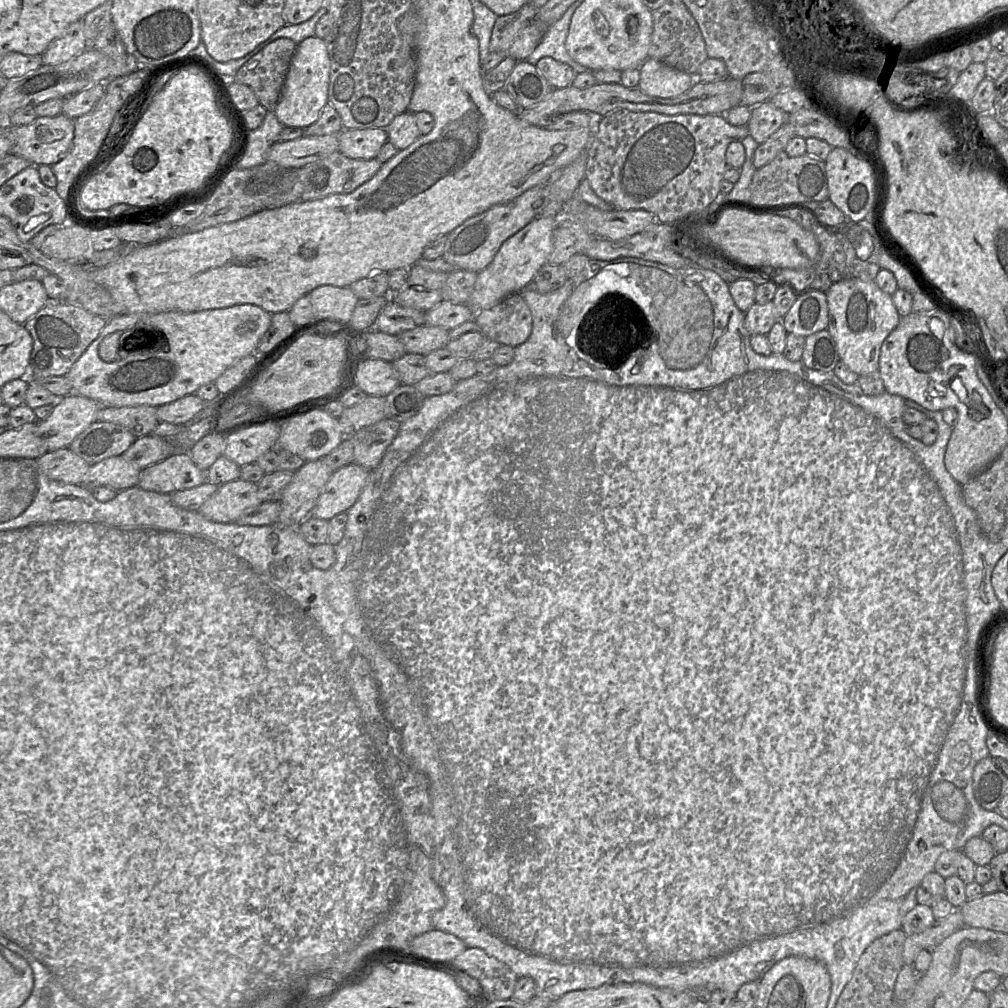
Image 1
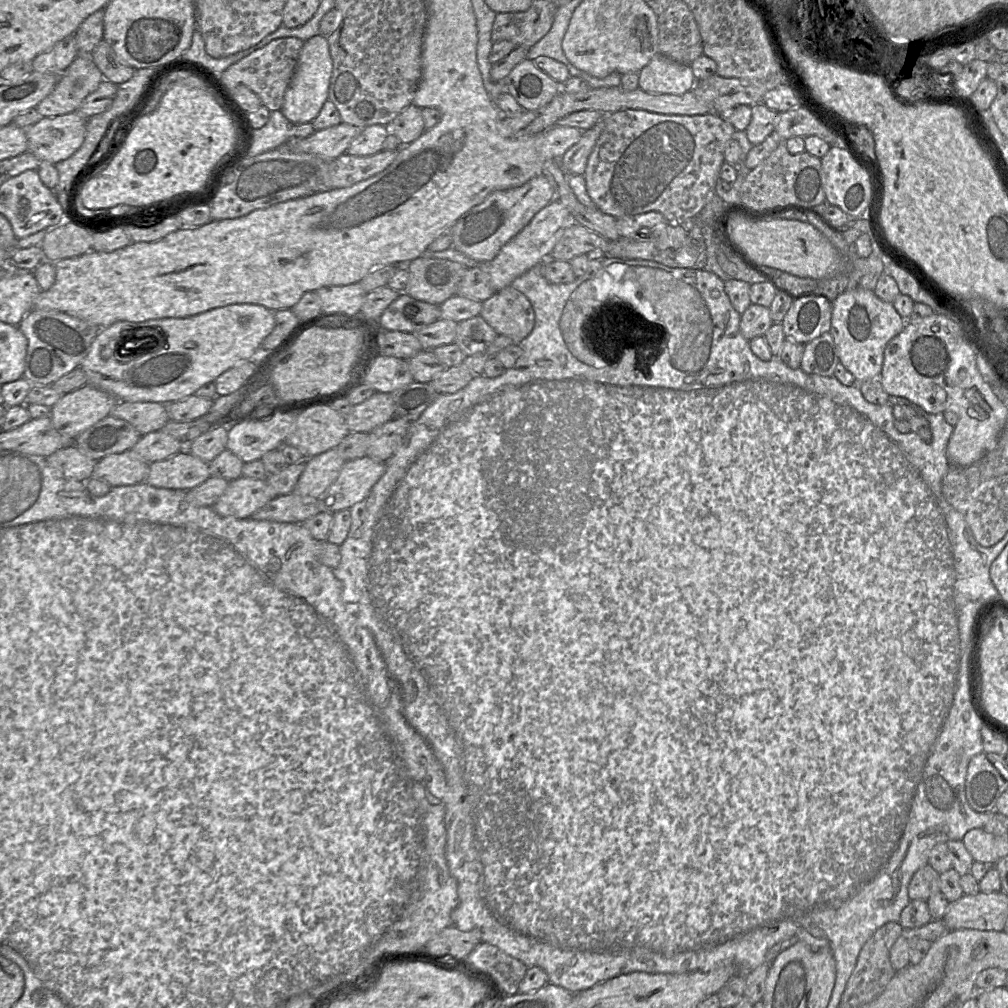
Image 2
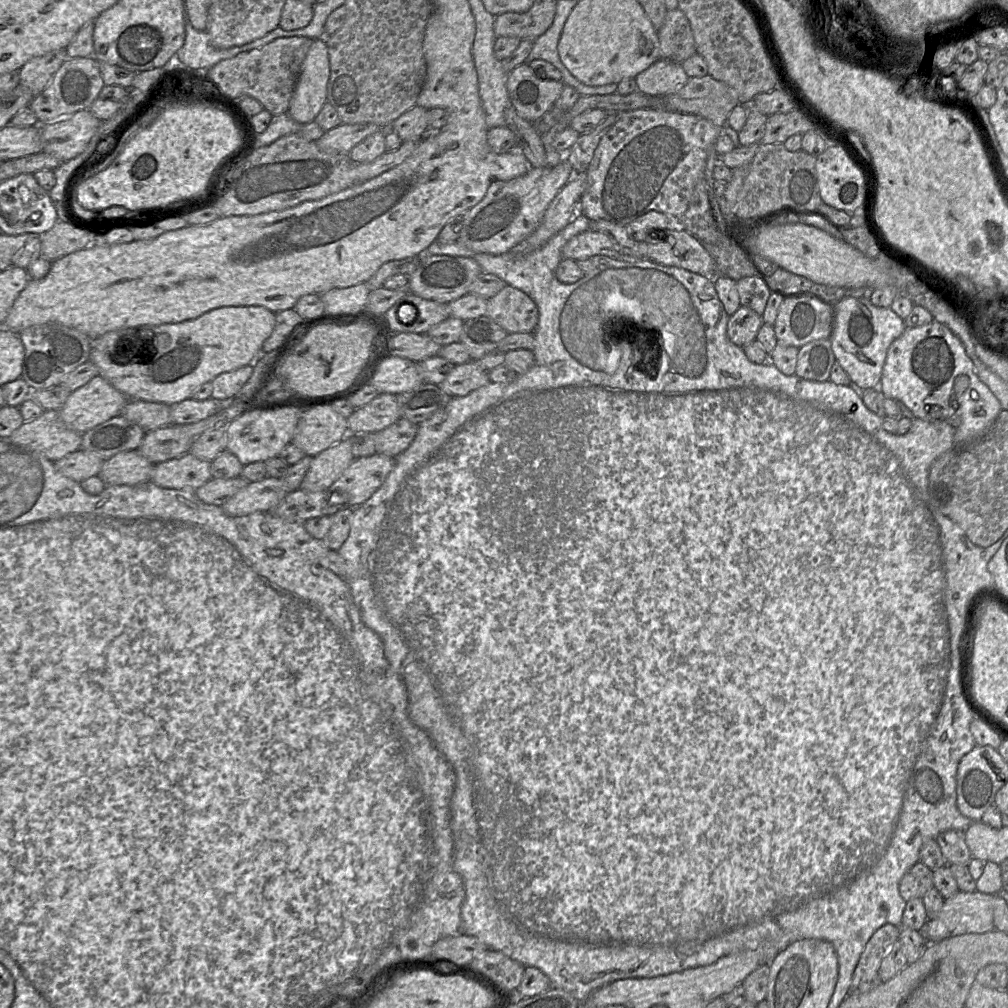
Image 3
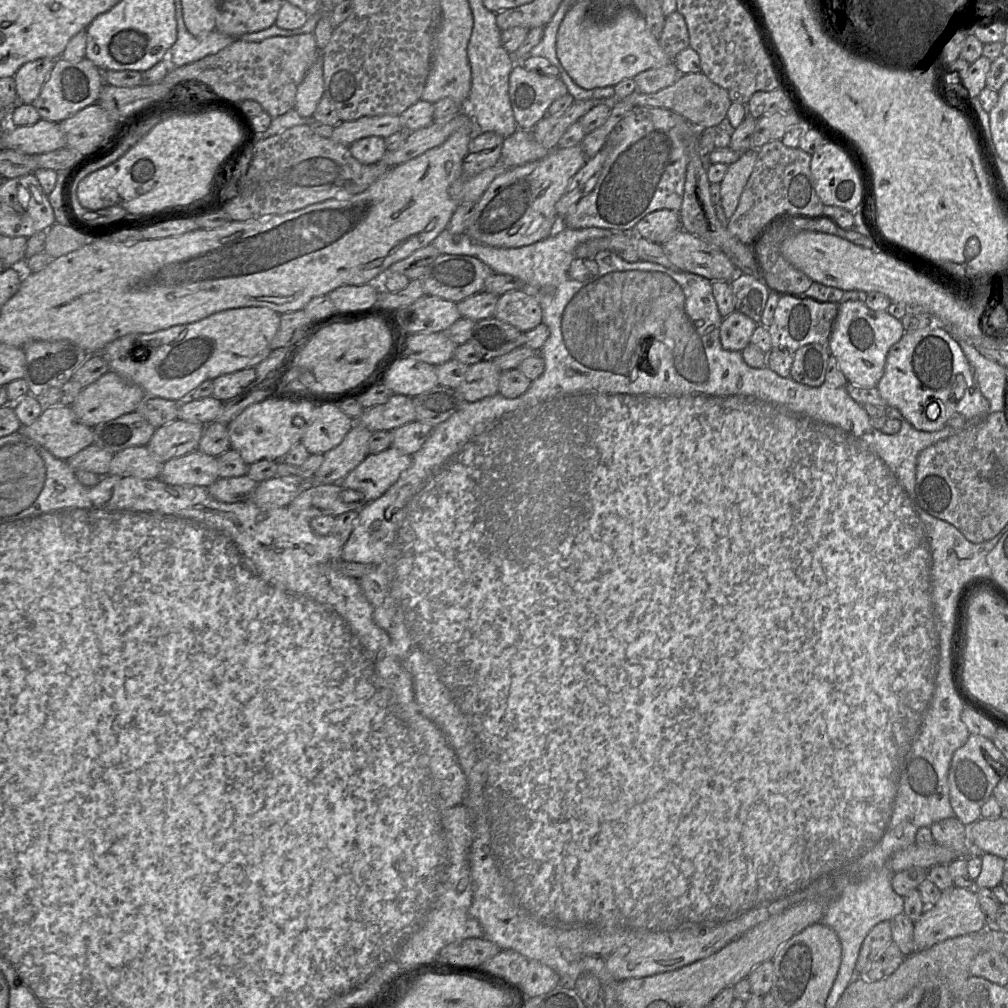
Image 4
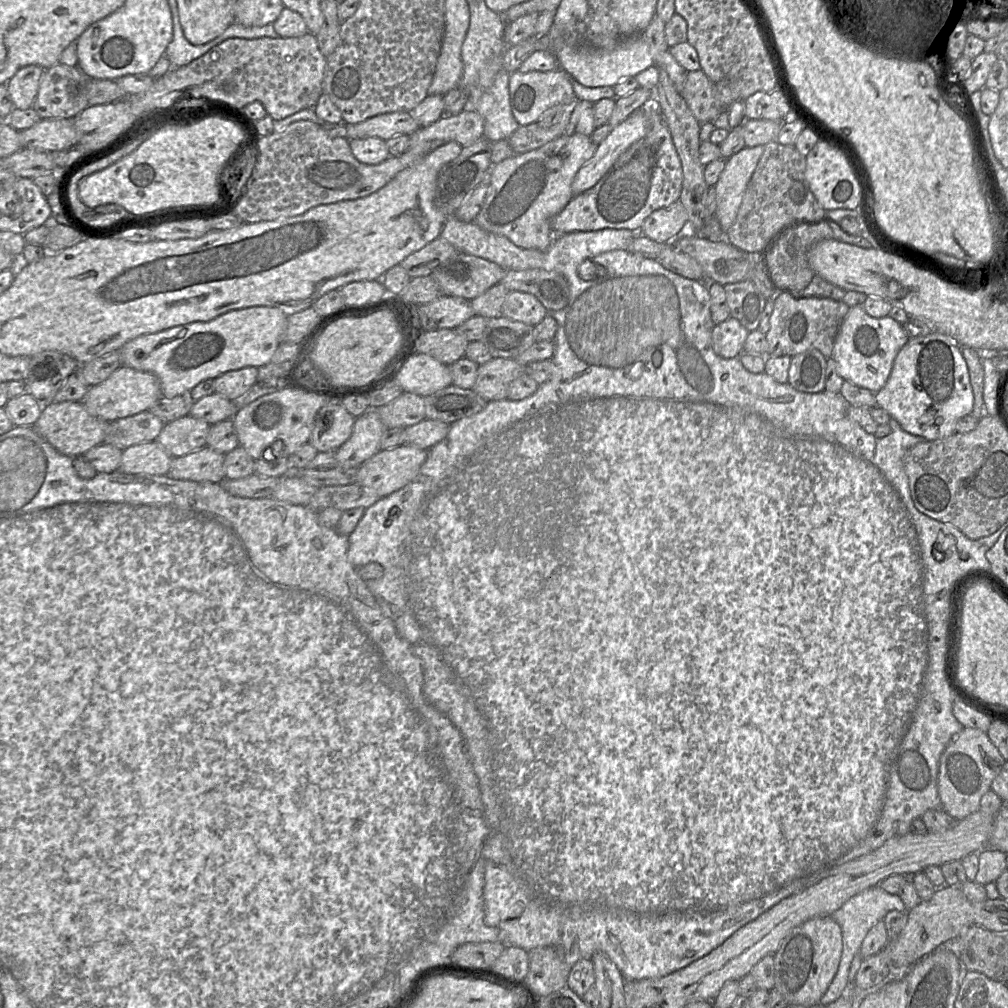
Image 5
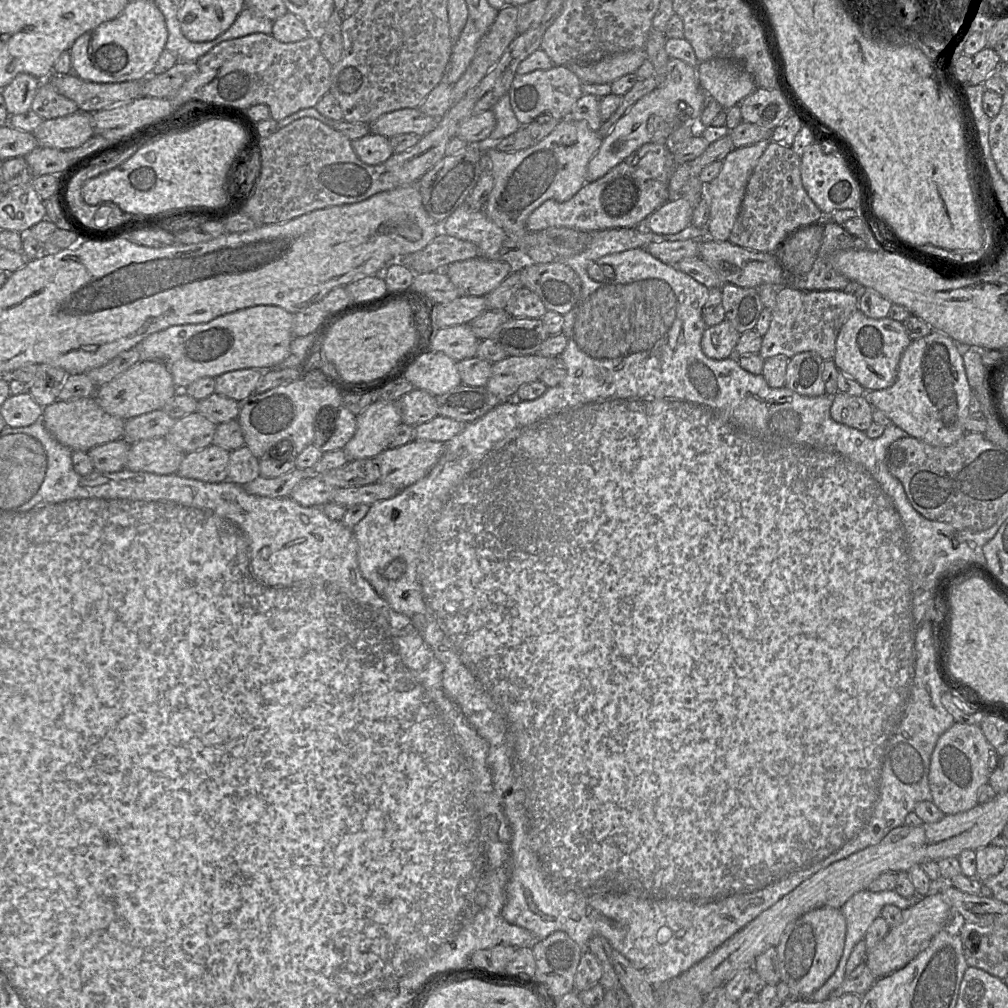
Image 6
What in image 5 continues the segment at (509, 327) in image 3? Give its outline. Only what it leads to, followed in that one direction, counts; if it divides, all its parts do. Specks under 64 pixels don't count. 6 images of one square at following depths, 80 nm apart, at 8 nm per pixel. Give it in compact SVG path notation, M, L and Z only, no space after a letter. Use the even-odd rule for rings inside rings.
M510 291L502 306L501 316L535 326L548 314L545 306L532 294Z

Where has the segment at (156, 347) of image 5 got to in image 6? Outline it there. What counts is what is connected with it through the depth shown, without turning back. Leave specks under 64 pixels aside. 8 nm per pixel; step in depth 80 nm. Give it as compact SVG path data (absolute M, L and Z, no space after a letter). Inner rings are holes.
M258 305L219 316L207 323L170 326L155 332L135 348L141 361L158 361L170 371L178 390L192 382L240 369L267 371L290 353L294 314L274 305Z

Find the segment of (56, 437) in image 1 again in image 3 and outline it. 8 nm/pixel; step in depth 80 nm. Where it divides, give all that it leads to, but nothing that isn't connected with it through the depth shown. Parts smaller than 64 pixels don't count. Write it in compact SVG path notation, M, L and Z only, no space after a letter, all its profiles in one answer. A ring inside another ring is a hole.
M97 375L71 392L59 413L70 429L83 434L120 415L128 401L125 394Z

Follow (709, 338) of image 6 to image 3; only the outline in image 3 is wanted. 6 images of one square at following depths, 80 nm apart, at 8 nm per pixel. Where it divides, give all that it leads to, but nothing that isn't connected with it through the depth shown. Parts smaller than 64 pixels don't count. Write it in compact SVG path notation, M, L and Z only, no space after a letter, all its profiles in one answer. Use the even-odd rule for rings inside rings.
M741 305L733 315L729 316L727 336L735 345L745 347L756 340L763 324L762 315Z

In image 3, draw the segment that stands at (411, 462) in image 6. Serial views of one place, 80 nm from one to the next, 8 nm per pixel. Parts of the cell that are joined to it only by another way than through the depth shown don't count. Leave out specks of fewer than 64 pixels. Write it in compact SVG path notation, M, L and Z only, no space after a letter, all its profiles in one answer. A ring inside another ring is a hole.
M383 454L355 458L328 491L328 503L337 510L353 510L384 483L395 458Z

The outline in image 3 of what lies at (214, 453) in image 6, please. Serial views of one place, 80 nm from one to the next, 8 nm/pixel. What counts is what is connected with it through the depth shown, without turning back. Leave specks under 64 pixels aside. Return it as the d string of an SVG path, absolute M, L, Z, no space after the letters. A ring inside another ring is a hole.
M188 452L156 464L151 481L168 489L197 489L211 478L211 462Z

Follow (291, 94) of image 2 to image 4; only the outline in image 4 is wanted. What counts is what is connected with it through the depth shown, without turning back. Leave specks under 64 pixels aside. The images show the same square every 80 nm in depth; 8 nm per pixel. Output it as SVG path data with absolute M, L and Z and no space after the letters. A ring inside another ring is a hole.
M320 54L298 87L294 109L302 117L313 116L323 94L323 65Z

